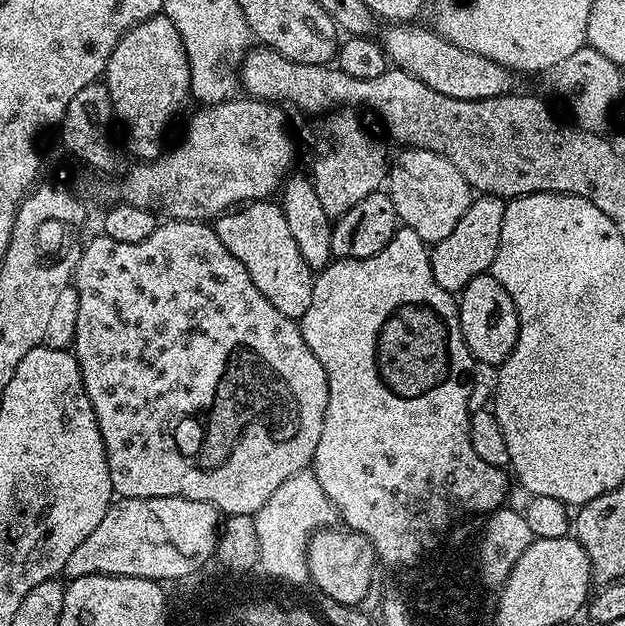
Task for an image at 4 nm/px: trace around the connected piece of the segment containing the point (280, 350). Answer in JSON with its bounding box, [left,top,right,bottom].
[74,219,326,517]

